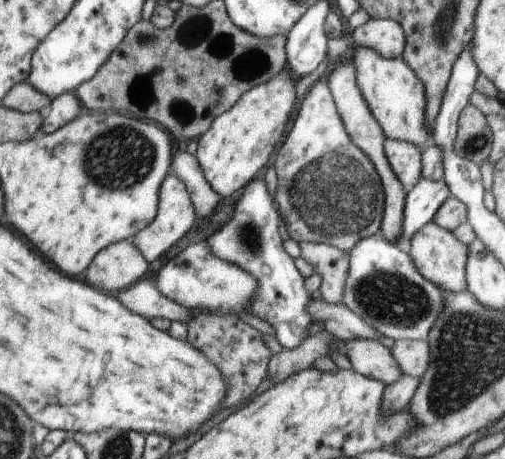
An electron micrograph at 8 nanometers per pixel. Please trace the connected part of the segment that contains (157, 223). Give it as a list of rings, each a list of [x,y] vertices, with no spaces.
[[[174,173],[168,175],[162,186],[162,193],[159,195],[159,214],[156,215],[152,224],[144,227],[133,239],[134,245],[143,253],[148,263],[156,261],[162,253],[166,253],[176,241],[180,241],[194,225],[194,207],[190,201],[190,191],[186,191],[182,180]]]

